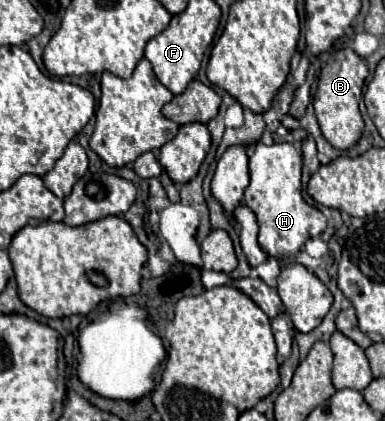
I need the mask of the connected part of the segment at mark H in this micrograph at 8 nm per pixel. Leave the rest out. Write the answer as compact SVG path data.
M254 144L254 152L250 156L250 184L244 190L244 202L258 218L258 242L268 256L292 258L302 250L304 242L310 238L310 232L312 236L320 236L326 230L326 216L302 198L300 170L302 154L294 148L294 144Z

